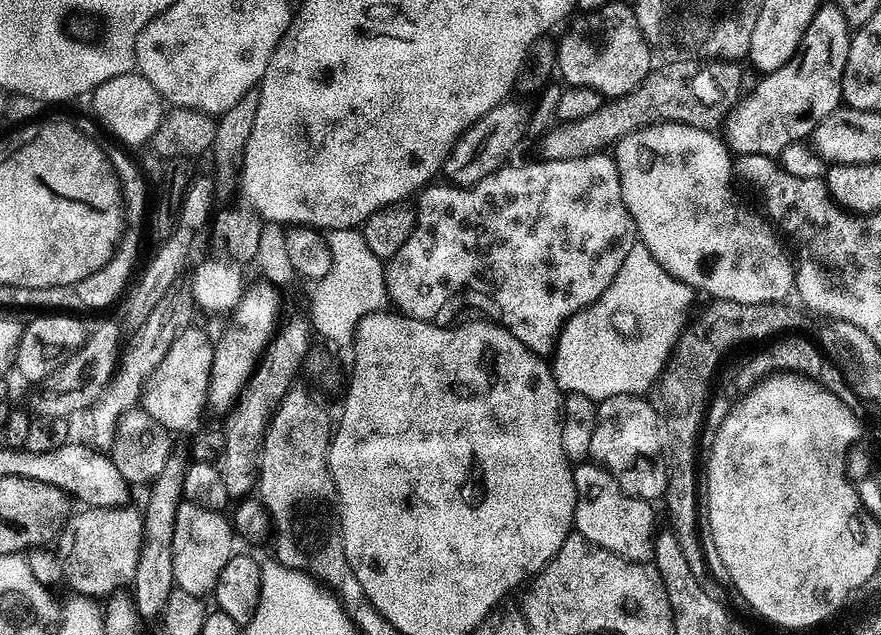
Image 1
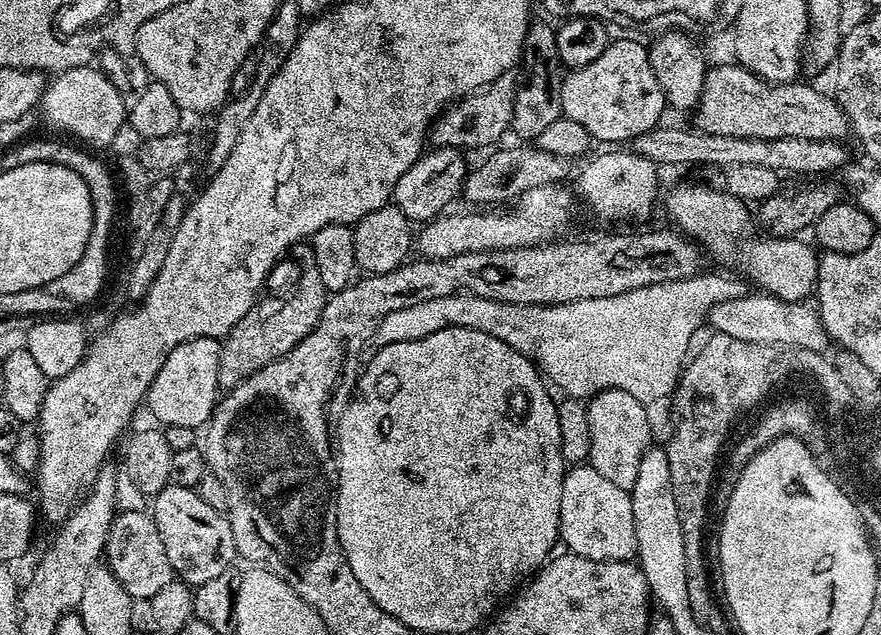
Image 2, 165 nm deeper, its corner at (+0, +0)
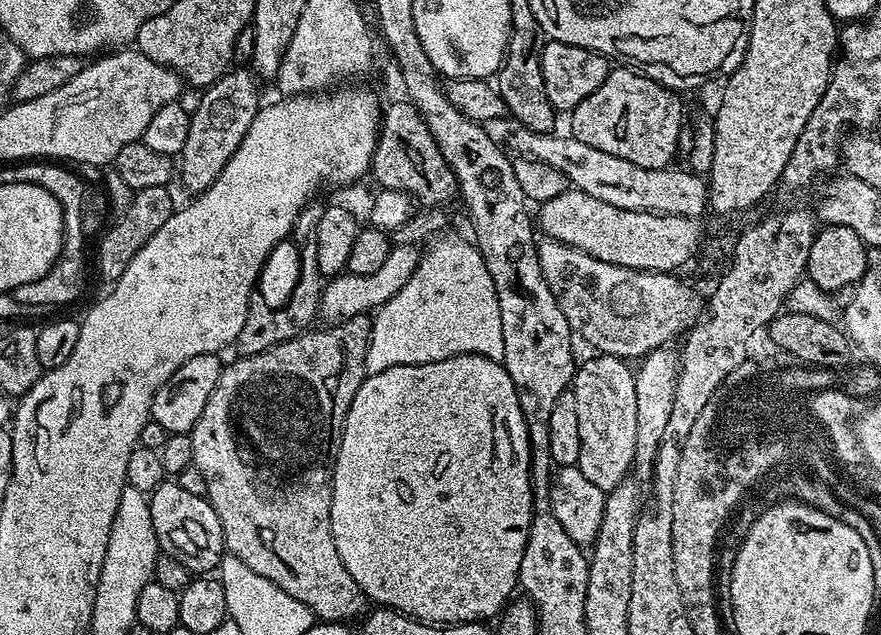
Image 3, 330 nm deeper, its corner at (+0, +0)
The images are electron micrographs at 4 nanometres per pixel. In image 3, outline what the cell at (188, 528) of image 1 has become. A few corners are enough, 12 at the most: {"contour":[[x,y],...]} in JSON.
{"contour":[[165,482],[148,496],[163,555],[212,574],[226,555],[207,498]]}

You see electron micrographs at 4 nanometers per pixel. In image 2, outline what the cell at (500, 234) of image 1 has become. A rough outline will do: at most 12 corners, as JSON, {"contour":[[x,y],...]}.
{"contour":[[604,150],[574,183],[600,220],[646,215],[658,165]]}

